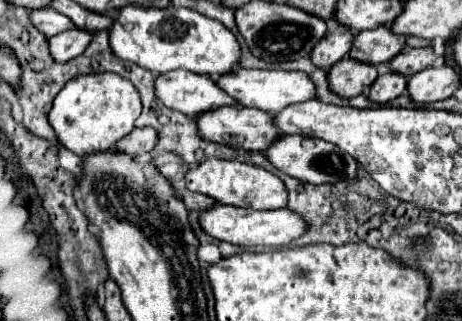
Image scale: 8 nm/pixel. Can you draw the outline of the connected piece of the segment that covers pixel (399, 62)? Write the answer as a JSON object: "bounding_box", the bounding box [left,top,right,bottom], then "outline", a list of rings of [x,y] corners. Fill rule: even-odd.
{"bounding_box":[392,46,436,76],"outline":[[[424,46],[424,48],[410,48],[400,52],[394,60],[392,60],[392,70],[394,72],[402,72],[404,76],[414,76],[416,72],[428,68],[432,62],[436,60],[436,52],[432,46]]]}

